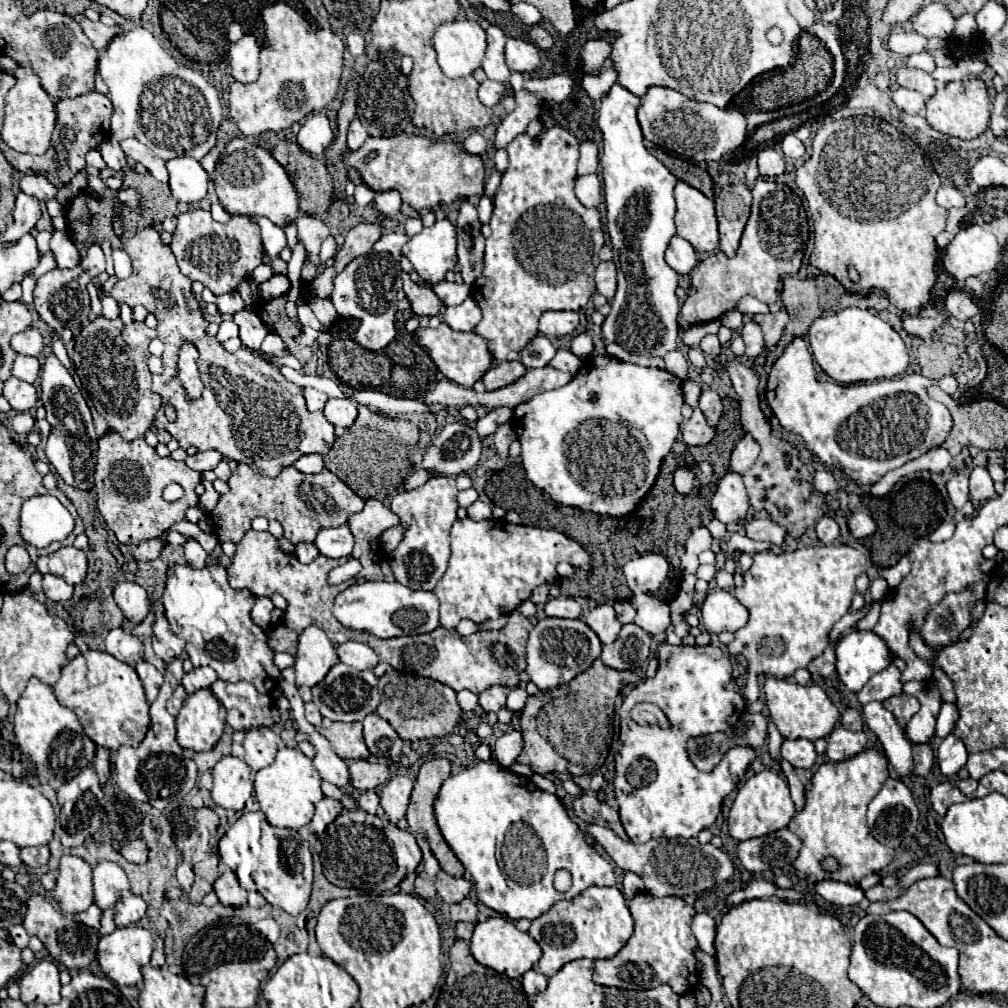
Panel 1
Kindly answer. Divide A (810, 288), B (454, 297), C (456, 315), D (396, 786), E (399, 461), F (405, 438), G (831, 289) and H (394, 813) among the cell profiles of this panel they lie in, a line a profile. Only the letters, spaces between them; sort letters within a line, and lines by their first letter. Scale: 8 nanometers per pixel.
A G
B
C
D H
E F

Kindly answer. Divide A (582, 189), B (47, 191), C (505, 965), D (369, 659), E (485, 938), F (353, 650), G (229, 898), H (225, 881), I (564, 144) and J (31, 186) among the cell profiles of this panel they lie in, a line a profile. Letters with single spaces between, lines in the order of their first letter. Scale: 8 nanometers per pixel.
A
B J
C E
D F
G H
I

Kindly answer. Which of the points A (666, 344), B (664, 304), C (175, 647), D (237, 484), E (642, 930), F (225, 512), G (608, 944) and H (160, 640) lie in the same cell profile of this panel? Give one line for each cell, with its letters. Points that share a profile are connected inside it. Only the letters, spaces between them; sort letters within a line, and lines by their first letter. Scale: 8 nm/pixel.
A B
C H
D F
E
G

